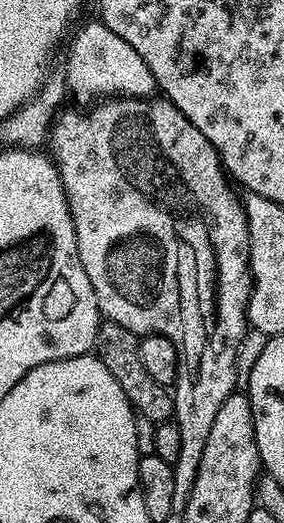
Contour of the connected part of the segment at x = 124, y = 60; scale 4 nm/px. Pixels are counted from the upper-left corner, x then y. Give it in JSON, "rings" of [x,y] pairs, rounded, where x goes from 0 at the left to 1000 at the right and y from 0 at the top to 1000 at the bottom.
{"rings":[[[327,36],[275,55],[250,78],[222,138],[250,185],[299,205],[391,185],[535,187],[556,176],[553,155],[518,120],[489,113],[489,98],[475,98],[349,36]]]}

